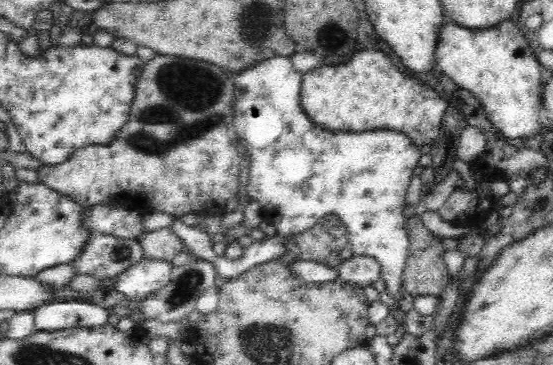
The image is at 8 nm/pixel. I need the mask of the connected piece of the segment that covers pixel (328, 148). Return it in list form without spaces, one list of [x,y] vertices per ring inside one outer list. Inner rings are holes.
[[[271,57],[247,69],[233,81],[234,124],[239,140],[249,153],[246,191],[260,205],[260,215],[277,229],[277,234],[296,236],[327,217],[340,220],[347,229],[353,255],[375,257],[381,264],[381,278],[387,293],[398,302],[410,244],[403,213],[407,207],[405,195],[422,155],[420,147],[401,130],[383,128],[350,132],[320,126],[301,106],[302,74],[294,69],[289,57]]]

